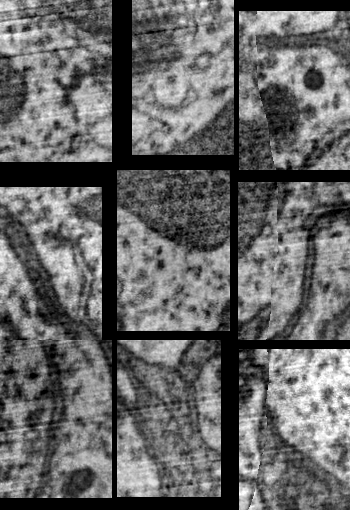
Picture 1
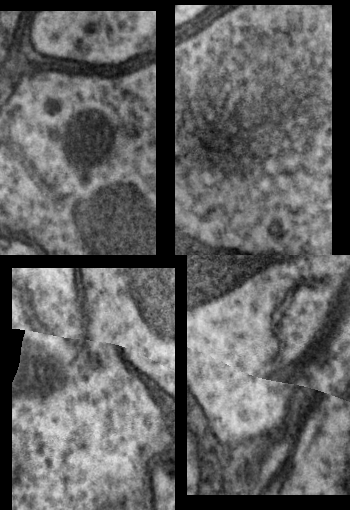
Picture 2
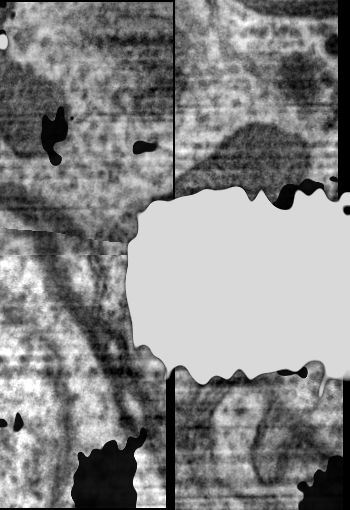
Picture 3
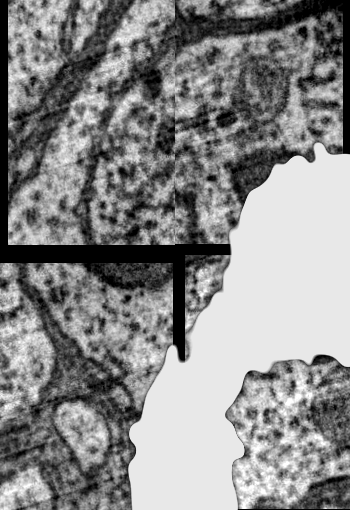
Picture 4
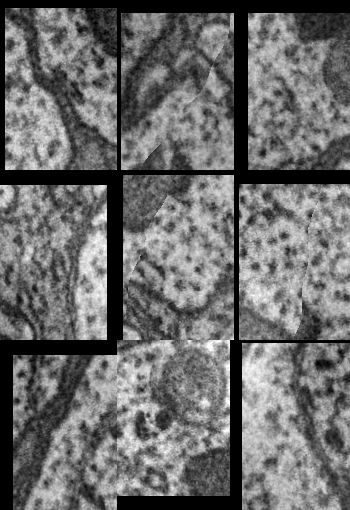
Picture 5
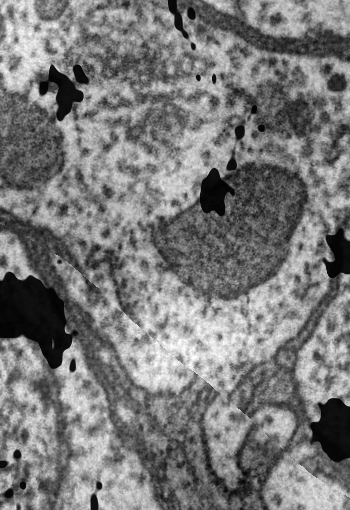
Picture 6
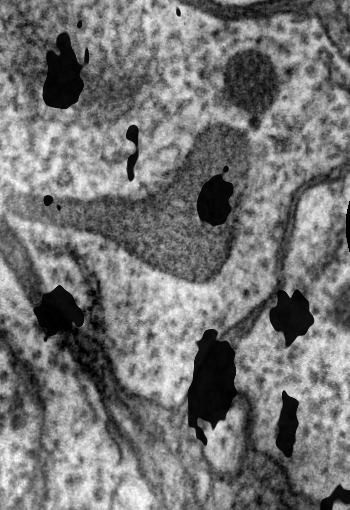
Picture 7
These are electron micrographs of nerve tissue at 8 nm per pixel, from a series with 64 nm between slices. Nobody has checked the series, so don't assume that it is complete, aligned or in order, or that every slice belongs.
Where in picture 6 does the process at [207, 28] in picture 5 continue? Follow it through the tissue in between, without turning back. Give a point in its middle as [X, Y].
[225, 424]

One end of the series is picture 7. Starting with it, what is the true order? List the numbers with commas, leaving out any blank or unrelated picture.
7, 2, 1, 3, 6, 4, 5

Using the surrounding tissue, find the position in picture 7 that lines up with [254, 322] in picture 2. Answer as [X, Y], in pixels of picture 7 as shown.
[115, 289]

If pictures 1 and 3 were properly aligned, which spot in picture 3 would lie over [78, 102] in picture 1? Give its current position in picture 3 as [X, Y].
[118, 131]

